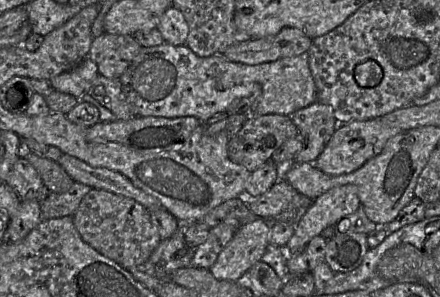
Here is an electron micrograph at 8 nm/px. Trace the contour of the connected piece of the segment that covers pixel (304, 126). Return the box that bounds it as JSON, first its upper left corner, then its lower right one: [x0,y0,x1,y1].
[290,101,340,164]

